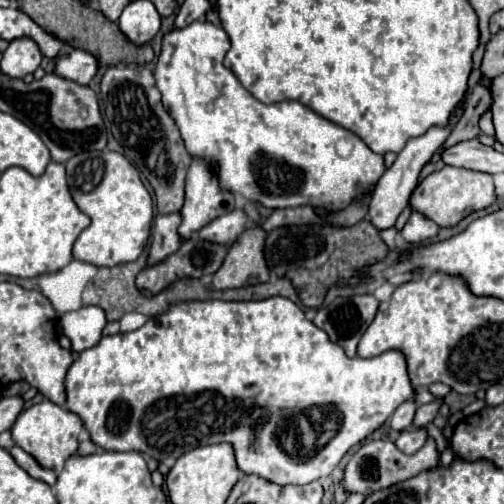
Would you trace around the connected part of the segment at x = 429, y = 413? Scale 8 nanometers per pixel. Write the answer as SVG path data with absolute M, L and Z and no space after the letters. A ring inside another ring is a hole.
M438 398L436 402L430 402L430 404L420 404L418 406L418 410L416 410L416 414L414 414L414 426L428 426L434 418L436 418L436 414L438 414L438 408L440 408L440 404L442 404L442 398Z

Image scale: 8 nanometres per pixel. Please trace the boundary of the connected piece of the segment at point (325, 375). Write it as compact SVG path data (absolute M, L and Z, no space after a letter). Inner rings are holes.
M272 296L266 300L254 300L254 302L222 302L222 300L210 300L210 302L182 302L170 306L168 312L158 314L150 318L142 328L126 334L114 334L114 336L104 336L96 346L80 352L74 360L74 364L68 370L66 376L66 408L70 412L76 412L86 430L90 432L90 438L94 444L102 446L104 450L116 450L116 452L144 452L160 462L172 462L180 458L182 454L206 446L206 444L222 444L228 442L234 448L234 456L238 462L238 468L246 474L258 474L270 482L276 482L280 486L286 484L296 484L304 486L308 482L314 482L322 476L328 476L332 468L342 460L342 456L362 440L366 440L374 430L378 430L390 414L406 400L416 398L416 390L408 378L408 366L404 362L404 354L400 350L388 350L380 356L374 358L348 358L344 354L342 346L336 346L330 342L328 334L314 326L310 320L306 320L304 312L288 298L282 296ZM256 420L264 420L258 426L258 432L254 436L252 424Z

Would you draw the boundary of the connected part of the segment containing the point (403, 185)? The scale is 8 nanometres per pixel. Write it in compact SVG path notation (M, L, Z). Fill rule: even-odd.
M462 106L456 108L456 112L452 114L452 120L450 120L450 126L446 128L430 128L426 134L418 136L418 138L412 138L404 150L398 154L396 162L384 172L384 176L378 180L376 188L374 188L374 194L372 194L372 200L370 200L370 206L368 206L368 218L370 222L378 228L378 230L388 230L396 224L400 212L408 206L408 200L410 200L410 194L412 190L416 188L418 184L418 178L420 178L420 172L422 168L426 166L426 162L430 162L432 154L444 144L444 140L448 138L450 130L454 128L454 124L458 122L458 118L462 116Z

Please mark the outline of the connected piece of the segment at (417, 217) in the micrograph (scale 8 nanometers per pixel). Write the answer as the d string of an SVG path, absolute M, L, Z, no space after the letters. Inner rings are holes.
M412 212L410 220L406 222L400 234L408 244L422 244L424 240L430 240L438 234L438 226L432 220L426 220L422 214Z

